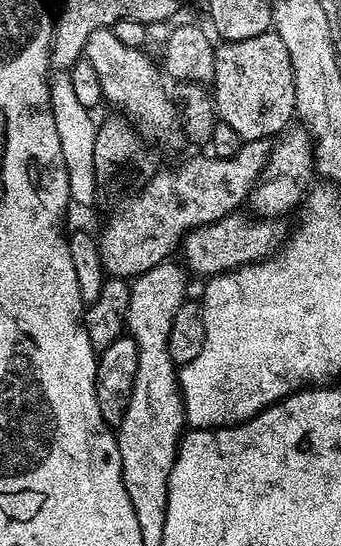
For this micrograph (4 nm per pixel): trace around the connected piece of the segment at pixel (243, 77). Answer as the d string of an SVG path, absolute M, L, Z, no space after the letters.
M268 31L240 41L223 41L215 45L215 55L213 96L218 120L229 123L243 141L266 141L282 134L296 116L295 79L289 51L285 51L278 33Z

